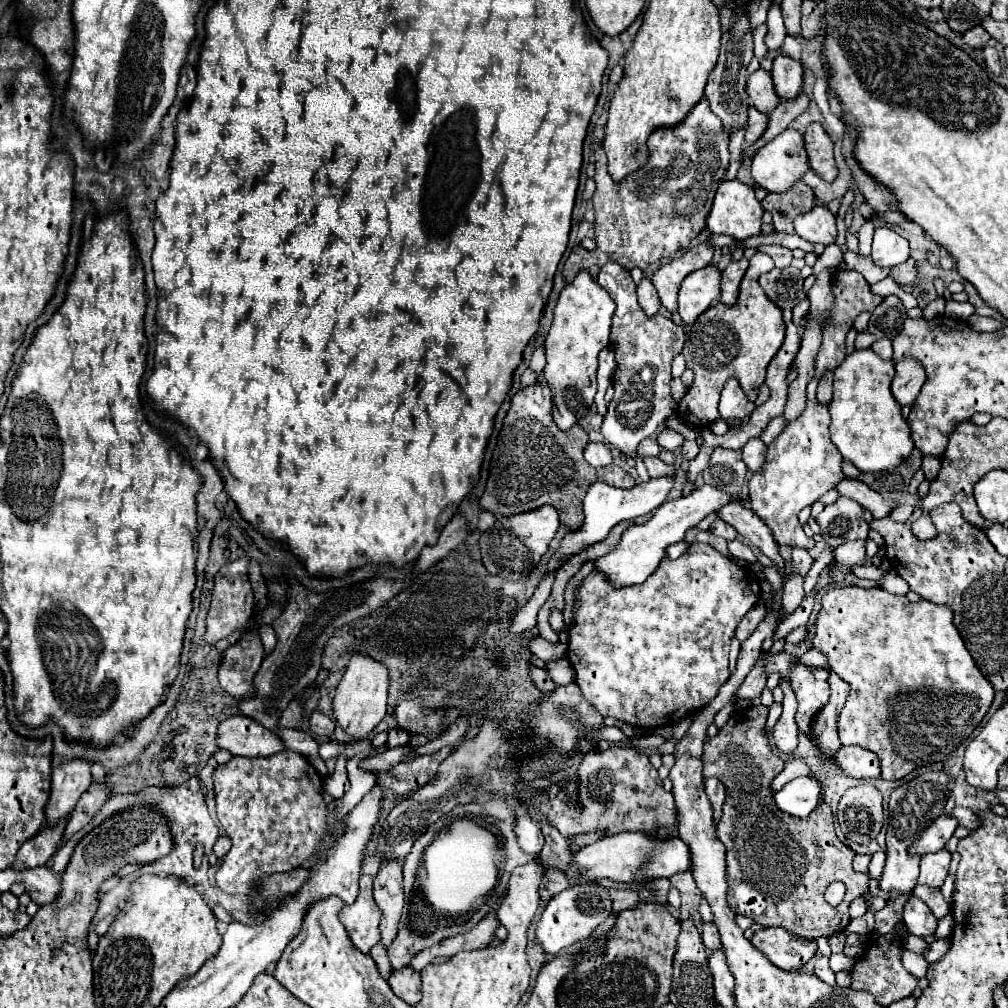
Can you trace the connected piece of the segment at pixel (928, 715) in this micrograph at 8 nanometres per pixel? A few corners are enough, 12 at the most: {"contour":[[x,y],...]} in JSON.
{"contour":[[829,589],[813,647],[839,739],[881,779],[943,761],[993,701],[953,611]]}

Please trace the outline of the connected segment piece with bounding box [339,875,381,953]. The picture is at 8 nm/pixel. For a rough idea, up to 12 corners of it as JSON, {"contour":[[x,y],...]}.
{"contour":[[369,875],[359,879],[357,901],[339,919],[363,953],[377,945],[381,911]]}

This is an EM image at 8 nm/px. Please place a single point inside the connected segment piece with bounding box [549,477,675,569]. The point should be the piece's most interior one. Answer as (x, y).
(604, 505)

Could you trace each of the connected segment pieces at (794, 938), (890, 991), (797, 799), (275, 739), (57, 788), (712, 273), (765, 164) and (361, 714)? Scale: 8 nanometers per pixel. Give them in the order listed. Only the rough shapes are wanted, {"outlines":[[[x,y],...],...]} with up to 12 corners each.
{"outlines":[[[781,927],[751,943],[779,969],[799,971],[817,943]],[[871,933],[851,987],[883,1007],[909,997],[917,977],[901,965],[901,937]],[[797,777],[773,795],[777,807],[807,817],[819,801],[819,781]],[[243,715],[217,727],[215,743],[233,755],[269,757],[279,735]],[[91,761],[55,767],[47,823],[73,811],[91,781]],[[707,265],[679,289],[679,315],[693,323],[719,303],[721,271]],[[785,129],[761,147],[753,181],[785,193],[809,171],[803,135]],[[361,653],[333,697],[337,725],[365,739],[385,717],[389,671]]]}

